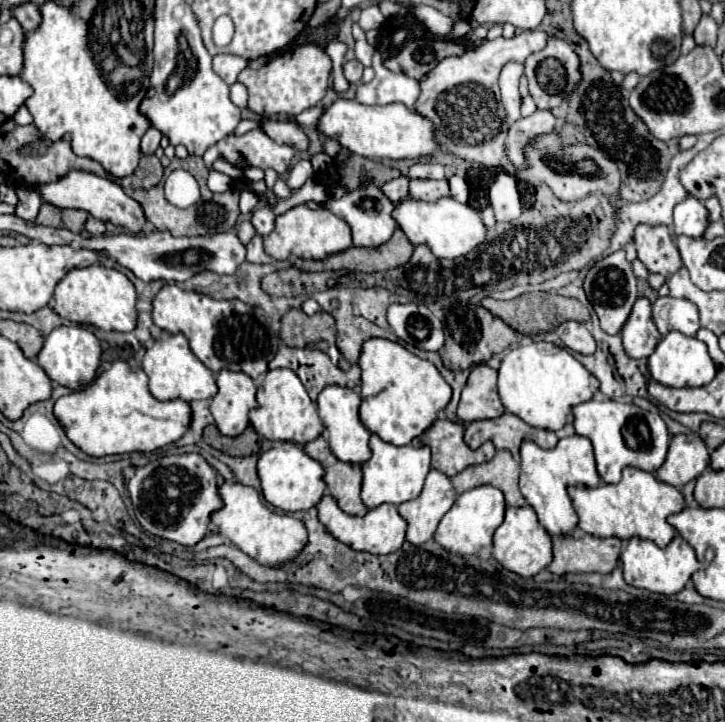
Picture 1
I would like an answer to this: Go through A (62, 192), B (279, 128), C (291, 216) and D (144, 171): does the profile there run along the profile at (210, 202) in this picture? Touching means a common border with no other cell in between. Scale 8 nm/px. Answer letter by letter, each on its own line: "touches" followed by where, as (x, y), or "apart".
A: touches (139, 205)
B: apart
C: apart
D: touches (144, 189)

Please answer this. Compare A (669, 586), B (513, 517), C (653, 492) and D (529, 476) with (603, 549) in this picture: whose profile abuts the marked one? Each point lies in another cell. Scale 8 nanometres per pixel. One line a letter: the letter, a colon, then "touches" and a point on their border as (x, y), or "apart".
A: touches (621, 552)
B: touches (552, 553)
C: touches (601, 536)
D: touches (565, 536)

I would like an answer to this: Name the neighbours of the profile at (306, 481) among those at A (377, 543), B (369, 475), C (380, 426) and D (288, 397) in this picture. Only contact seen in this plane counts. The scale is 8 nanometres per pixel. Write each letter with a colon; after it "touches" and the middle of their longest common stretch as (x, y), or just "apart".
A: touches (320, 500)
B: apart
C: apart
D: touches (289, 441)

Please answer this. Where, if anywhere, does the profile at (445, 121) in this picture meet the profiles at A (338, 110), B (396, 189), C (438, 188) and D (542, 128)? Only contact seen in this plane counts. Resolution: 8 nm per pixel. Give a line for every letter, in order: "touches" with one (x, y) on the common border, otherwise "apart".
A: touches (431, 127)
B: apart
C: apart
D: touches (505, 140)

